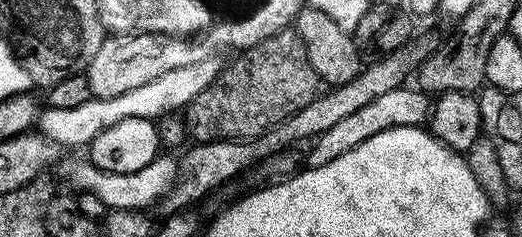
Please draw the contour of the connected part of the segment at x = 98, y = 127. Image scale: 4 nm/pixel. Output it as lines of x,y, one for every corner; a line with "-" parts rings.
210,55
203,61
194,62
190,66
180,67
162,74
160,78
152,82
136,86
125,94
117,95
116,98
100,99
90,97
75,108
45,107
38,115
37,129
50,141
56,142
59,147
82,146
87,147
94,140
96,134
100,134
108,126
123,121
124,118
144,117
146,119
159,119
158,116
166,114
177,107
187,107
191,101
207,89
216,80
224,67
221,55

